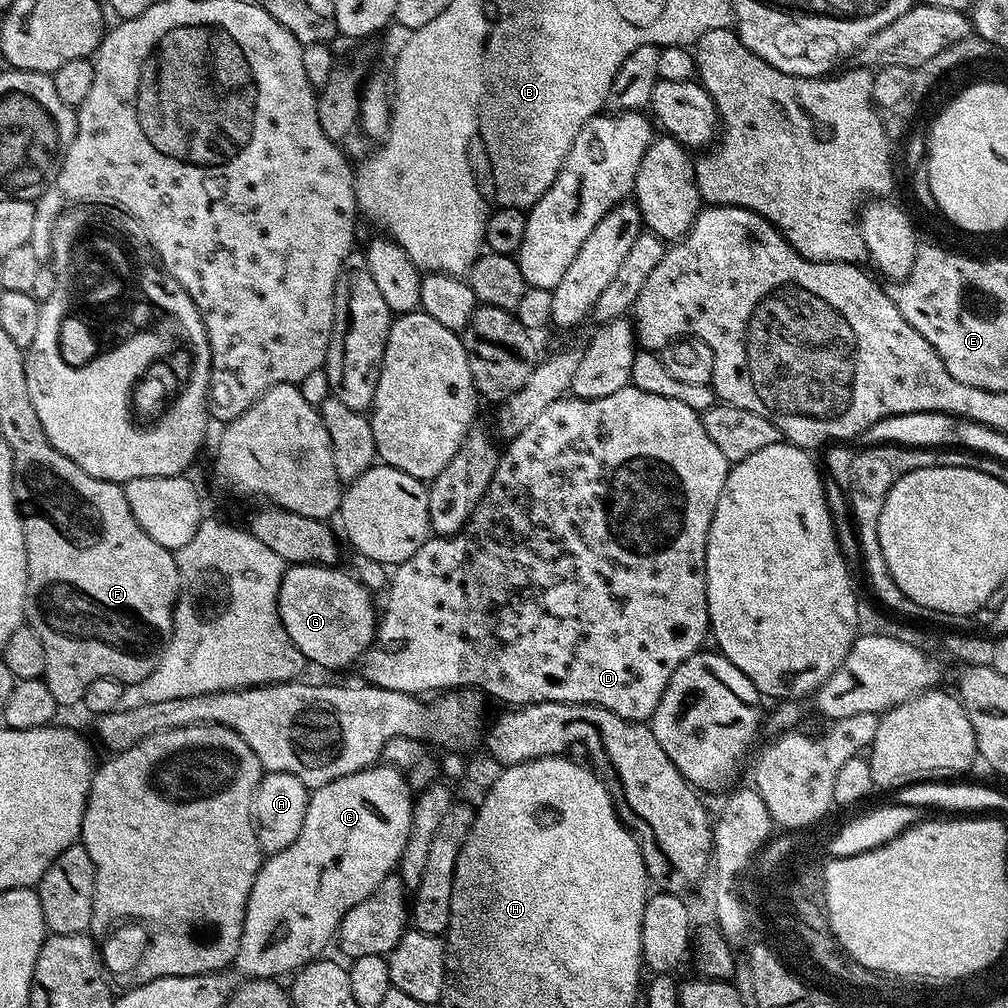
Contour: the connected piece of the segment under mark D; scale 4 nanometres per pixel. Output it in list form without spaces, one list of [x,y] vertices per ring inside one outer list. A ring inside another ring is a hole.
[[[629,386],[629,387],[627,387],[627,388],[623,388],[623,389],[622,389],[622,390],[618,390],[618,391],[617,391],[617,392],[615,392],[615,393],[614,393],[614,394],[610,394],[610,395],[609,395],[609,396],[607,396],[607,397],[606,397],[606,398],[598,398],[598,399],[597,399],[597,400],[577,400],[577,399],[575,399],[575,398],[565,398],[565,399],[563,399],[563,400],[559,400],[559,401],[558,401],[558,402],[554,402],[554,406],[546,406],[546,410],[545,410],[545,412],[543,412],[543,413],[542,413],[542,414],[541,414],[541,416],[539,416],[539,418],[534,418],[534,422],[530,422],[530,426],[526,426],[526,430],[522,430],[522,434],[518,434],[518,435],[517,435],[517,436],[515,436],[515,438],[514,438],[514,439],[512,439],[512,440],[509,440],[509,441],[507,441],[507,444],[506,444],[506,447],[505,447],[505,448],[508,448],[508,449],[506,449],[506,450],[505,450],[505,449],[503,449],[503,452],[502,452],[502,455],[501,455],[501,457],[500,457],[500,461],[498,461],[498,462],[497,462],[497,464],[496,464],[496,473],[495,473],[495,474],[494,474],[494,478],[493,478],[493,479],[492,479],[492,481],[491,481],[491,482],[489,482],[489,483],[488,483],[488,493],[486,493],[486,495],[485,495],[485,496],[484,496],[484,498],[483,498],[483,500],[481,500],[481,502],[480,502],[480,505],[479,505],[479,506],[477,506],[477,508],[476,508],[476,509],[474,509],[474,511],[473,511],[473,512],[472,512],[472,516],[471,516],[471,517],[470,517],[470,518],[469,518],[469,519],[468,519],[468,521],[466,521],[466,522],[465,522],[465,524],[464,524],[464,527],[463,527],[463,528],[461,528],[461,529],[460,529],[460,531],[458,531],[458,532],[455,532],[455,534],[454,534],[454,535],[453,535],[453,536],[437,536],[437,535],[433,535],[433,536],[432,536],[432,537],[431,537],[431,538],[428,538],[428,539],[426,539],[426,540],[425,540],[425,541],[424,541],[424,543],[423,543],[423,544],[421,544],[421,545],[420,545],[420,547],[419,547],[419,548],[418,548],[418,549],[417,549],[417,551],[416,551],[416,552],[414,552],[414,553],[412,553],[412,554],[410,554],[410,556],[409,556],[409,557],[408,557],[408,558],[406,558],[406,559],[405,559],[405,560],[404,560],[404,561],[402,561],[402,562],[400,562],[400,563],[399,563],[399,564],[397,564],[397,565],[395,565],[395,568],[394,568],[394,571],[393,571],[393,572],[396,572],[396,573],[394,573],[394,574],[393,574],[393,576],[392,576],[392,581],[390,581],[390,582],[389,582],[389,584],[388,584],[388,601],[386,601],[386,602],[385,602],[385,604],[384,604],[384,612],[383,612],[383,608],[382,608],[382,615],[381,615],[381,616],[380,616],[380,617],[379,617],[379,620],[378,620],[378,642],[376,642],[376,643],[373,643],[373,645],[372,645],[372,647],[371,647],[371,648],[369,648],[369,649],[368,649],[368,651],[367,651],[367,652],[365,652],[365,653],[364,653],[364,655],[363,655],[363,657],[362,657],[362,665],[363,665],[363,664],[364,664],[364,676],[363,676],[363,679],[364,679],[364,680],[365,680],[365,681],[367,681],[367,683],[369,683],[369,684],[375,684],[375,685],[376,685],[376,687],[378,687],[378,688],[385,688],[385,689],[386,689],[386,690],[394,690],[394,691],[395,691],[395,692],[405,692],[405,693],[406,693],[406,694],[410,694],[410,695],[411,695],[411,696],[420,696],[420,695],[421,695],[421,694],[432,694],[432,693],[435,693],[435,692],[436,692],[436,691],[437,691],[437,690],[479,690],[479,691],[480,691],[480,692],[481,692],[481,693],[483,693],[483,695],[484,695],[484,696],[485,696],[485,697],[488,697],[488,698],[491,698],[491,696],[493,696],[493,698],[494,698],[494,699],[496,699],[496,700],[501,700],[501,702],[502,702],[502,703],[504,703],[504,704],[502,704],[502,705],[504,705],[504,706],[519,706],[519,705],[522,705],[522,704],[537,704],[537,703],[538,703],[538,702],[558,702],[558,703],[559,703],[559,704],[596,704],[596,705],[597,705],[597,706],[598,706],[598,707],[599,707],[599,708],[605,708],[605,709],[606,709],[606,710],[610,710],[610,711],[611,711],[611,712],[613,712],[613,713],[614,713],[614,714],[618,714],[618,715],[619,715],[619,716],[621,716],[621,717],[622,717],[622,718],[626,718],[626,719],[627,719],[627,720],[638,720],[638,721],[641,721],[641,722],[648,722],[648,721],[651,721],[651,718],[652,718],[652,715],[653,715],[653,714],[654,714],[654,710],[655,710],[655,709],[656,709],[656,707],[657,707],[657,706],[658,706],[658,702],[659,702],[659,701],[660,701],[660,699],[661,699],[661,698],[662,698],[662,694],[663,694],[663,693],[664,693],[664,691],[665,691],[665,690],[666,690],[666,686],[667,686],[667,685],[668,685],[668,683],[669,683],[669,682],[670,682],[670,678],[671,678],[671,677],[672,677],[672,675],[673,675],[673,674],[674,674],[674,670],[678,670],[678,666],[682,666],[682,662],[686,662],[686,658],[690,658],[690,657],[691,657],[691,656],[693,656],[693,654],[695,654],[695,652],[698,652],[698,651],[701,651],[701,649],[703,649],[703,648],[704,648],[704,647],[705,647],[705,644],[704,644],[704,639],[705,639],[705,640],[706,640],[706,641],[707,641],[707,640],[708,640],[708,639],[709,639],[709,636],[710,636],[710,625],[709,625],[709,623],[708,623],[708,579],[707,579],[707,578],[706,578],[706,554],[707,554],[707,553],[708,553],[708,528],[709,528],[709,527],[710,527],[710,525],[712,525],[712,519],[713,519],[713,518],[714,518],[714,514],[715,514],[715,513],[716,513],[716,508],[717,508],[717,507],[718,507],[718,506],[719,506],[719,504],[720,504],[720,495],[721,495],[721,494],[722,494],[722,493],[723,493],[723,492],[724,492],[724,483],[726,483],[726,481],[728,481],[728,473],[729,473],[729,471],[730,471],[730,465],[729,465],[729,462],[728,462],[728,459],[727,459],[727,458],[726,458],[726,454],[722,454],[722,450],[718,450],[718,446],[714,446],[714,442],[710,442],[710,434],[706,434],[706,426],[705,426],[705,425],[704,425],[704,421],[703,421],[703,419],[702,419],[702,416],[701,416],[701,413],[699,413],[699,412],[695,412],[695,411],[694,411],[694,410],[690,410],[690,406],[686,406],[686,402],[678,402],[678,398],[662,398],[662,394],[646,394],[646,390],[638,390],[638,389],[637,389],[637,388],[633,388],[633,387],[631,387],[631,386]]]

